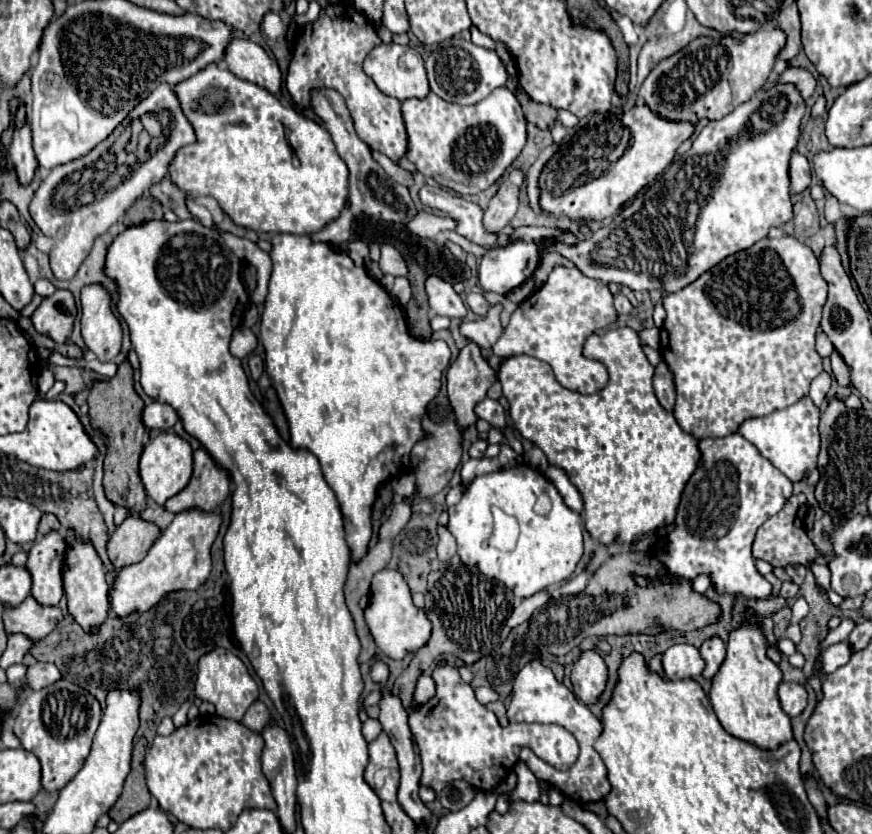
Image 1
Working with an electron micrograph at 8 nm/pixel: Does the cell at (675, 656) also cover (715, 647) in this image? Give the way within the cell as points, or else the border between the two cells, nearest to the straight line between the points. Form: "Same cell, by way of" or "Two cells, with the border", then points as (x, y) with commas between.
Two cells, with the border (698, 647), (700, 650), (700, 655), (704, 658), (704, 661), (706, 662), (706, 668), (704, 669), (704, 671), (702, 671), (702, 676)

